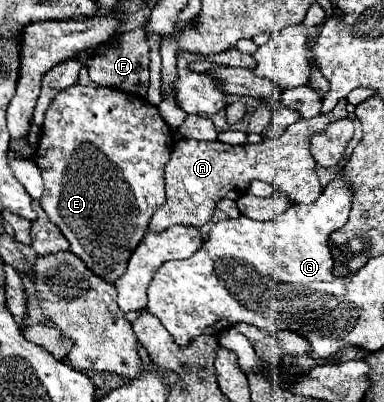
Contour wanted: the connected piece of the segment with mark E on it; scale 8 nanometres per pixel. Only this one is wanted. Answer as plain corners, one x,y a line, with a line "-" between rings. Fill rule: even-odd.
77,84
61,90
51,100
33,156
45,180
45,192
39,202
51,222
57,224
69,240
71,252
97,276
115,282
125,272
131,252
147,232
149,218
165,202
163,174
173,146
173,130
161,118
157,106
149,104
145,98
137,98
137,94
117,88

